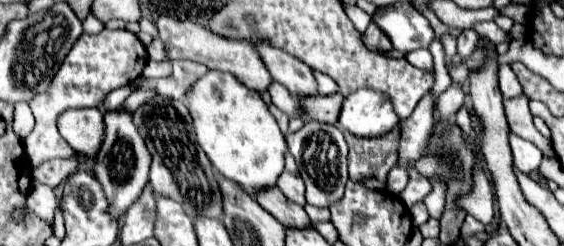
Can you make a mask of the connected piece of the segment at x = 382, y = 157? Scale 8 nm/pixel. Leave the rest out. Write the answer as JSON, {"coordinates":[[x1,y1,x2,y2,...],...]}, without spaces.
{"coordinates":[[399,125,381,137,353,137,353,133,345,133,345,141,349,145,349,179,357,183,363,177,385,181,389,167,395,165,399,139]]}

